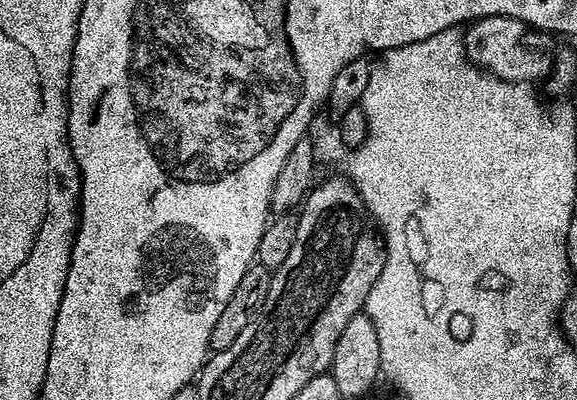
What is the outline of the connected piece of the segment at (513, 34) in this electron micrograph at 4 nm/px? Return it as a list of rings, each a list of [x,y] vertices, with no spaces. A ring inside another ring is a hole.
[[[484,16],[482,20],[472,21],[464,29],[465,56],[478,68],[484,68],[500,80],[514,82],[534,82],[550,75],[555,63],[554,57],[525,44],[527,26],[519,18],[510,16]]]

